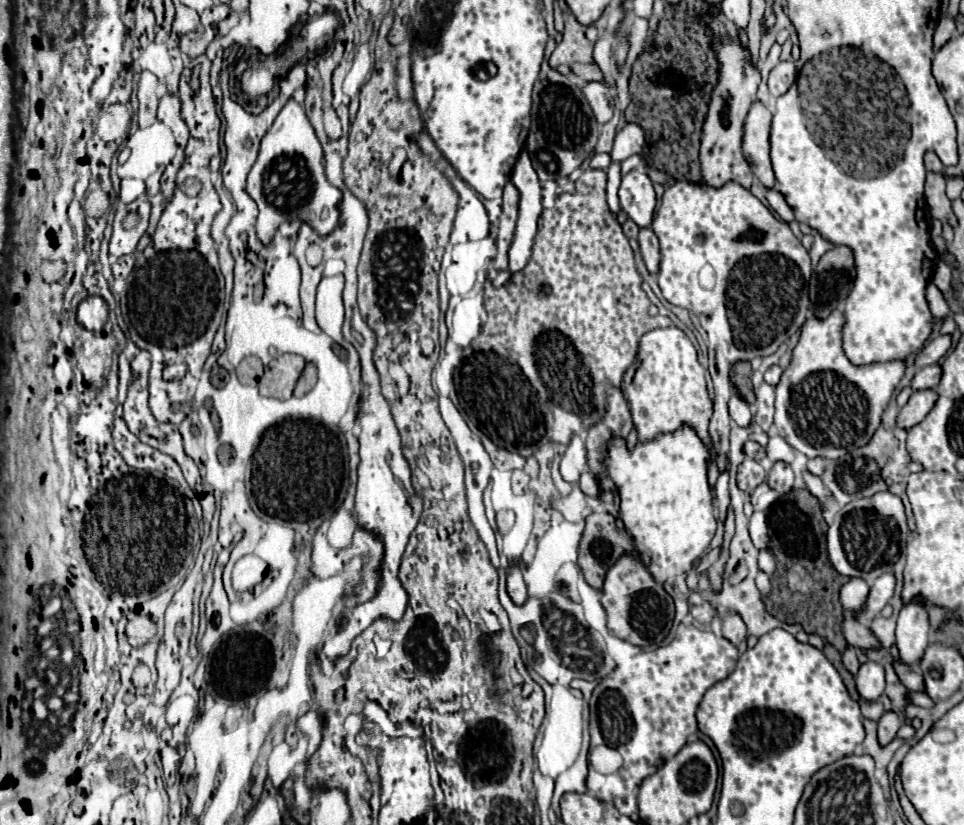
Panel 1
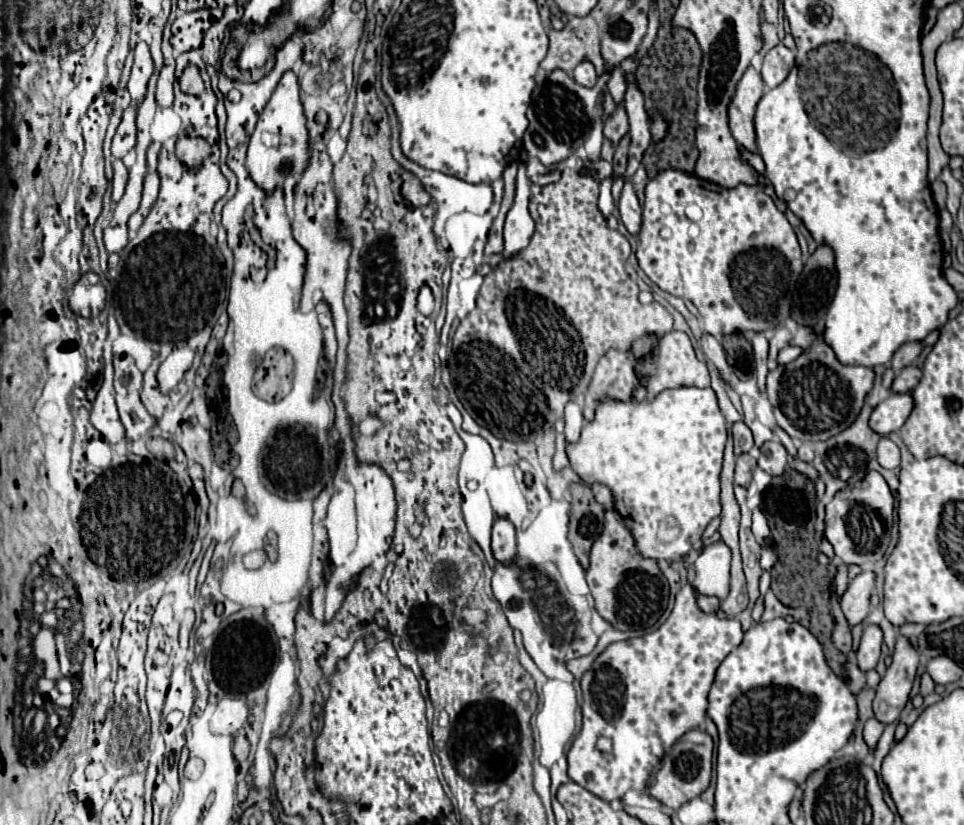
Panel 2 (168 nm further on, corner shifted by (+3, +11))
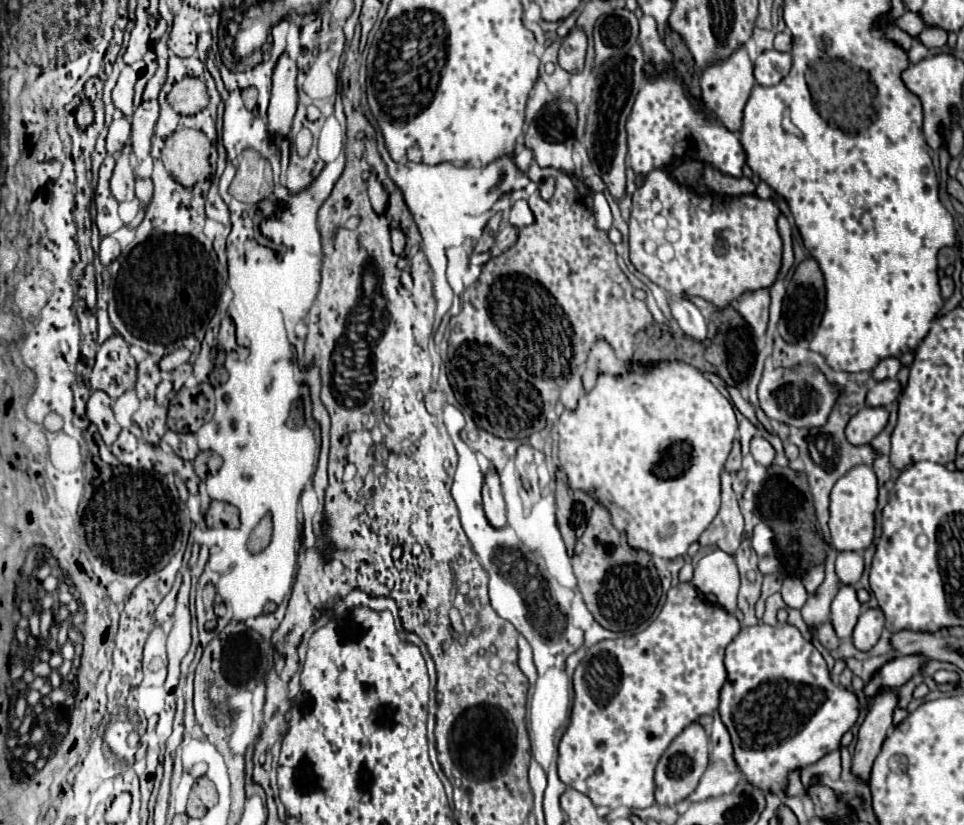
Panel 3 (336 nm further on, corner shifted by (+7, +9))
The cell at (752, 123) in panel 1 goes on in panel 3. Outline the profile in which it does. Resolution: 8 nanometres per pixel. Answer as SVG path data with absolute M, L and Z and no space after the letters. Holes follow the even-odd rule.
M739 47L733 55L729 55L729 59L709 63L701 73L699 85L701 85L701 95L703 95L703 101L705 101L707 109L713 111L727 129L739 131L743 107L745 107L745 103L749 99L749 93L751 93L753 85L755 85L753 65L751 65L751 61L747 57L745 47Z

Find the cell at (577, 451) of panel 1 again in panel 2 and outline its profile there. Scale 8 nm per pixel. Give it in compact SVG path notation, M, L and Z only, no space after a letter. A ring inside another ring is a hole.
M571 401L565 407L565 439L567 443L577 441L577 437L581 435L581 427L583 427L583 413L579 403Z

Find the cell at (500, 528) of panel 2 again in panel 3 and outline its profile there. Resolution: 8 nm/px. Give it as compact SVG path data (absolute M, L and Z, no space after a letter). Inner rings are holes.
M491 467L483 481L483 507L487 513L487 519L493 527L503 527L507 523L505 517L505 501L501 495L501 483L497 471Z

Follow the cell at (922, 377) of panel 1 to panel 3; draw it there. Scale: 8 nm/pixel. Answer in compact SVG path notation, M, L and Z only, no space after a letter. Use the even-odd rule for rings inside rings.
M883 379L883 381L877 381L869 387L867 391L867 407L889 407L897 395L901 391L901 385L897 379Z

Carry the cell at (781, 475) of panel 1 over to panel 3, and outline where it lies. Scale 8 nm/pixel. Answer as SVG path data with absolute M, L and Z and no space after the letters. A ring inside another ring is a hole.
M755 435L751 439L751 455L755 457L757 463L761 463L761 465L767 467L775 459L775 449L771 447L771 443L767 439L763 439L761 435Z

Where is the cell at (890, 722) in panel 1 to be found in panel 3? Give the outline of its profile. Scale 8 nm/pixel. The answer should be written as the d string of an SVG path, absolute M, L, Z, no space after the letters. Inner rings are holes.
M885 689L873 699L873 705L857 735L857 745L853 753L853 765L851 765L851 773L855 777L861 777L865 781L869 779L871 765L879 755L881 745L889 735L889 729L893 727L895 707L897 707L897 695L893 689Z

